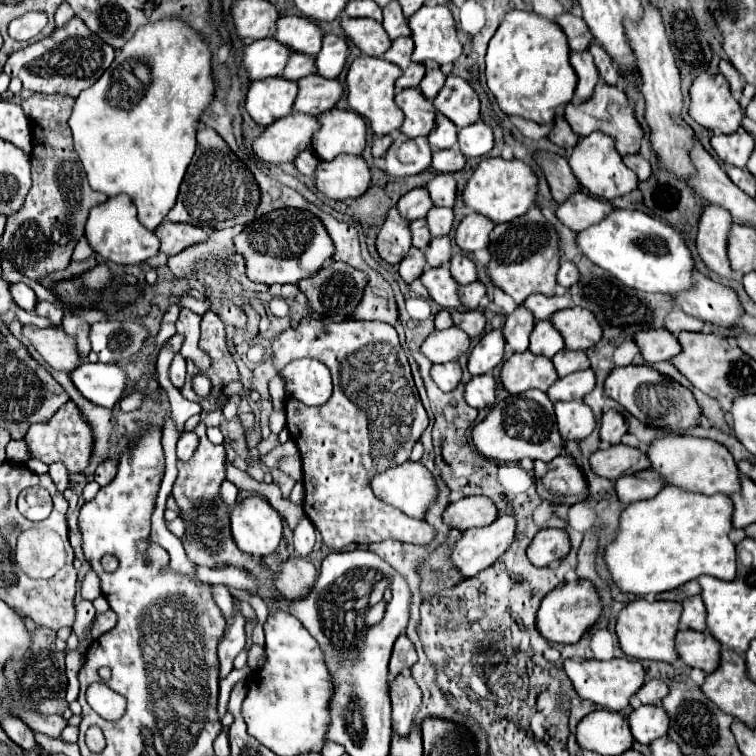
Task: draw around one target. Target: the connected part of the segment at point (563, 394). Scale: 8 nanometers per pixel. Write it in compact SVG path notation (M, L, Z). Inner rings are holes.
M592 369L576 371L566 377L560 377L550 389L548 397L550 401L572 401L572 399L584 399L596 385L596 375Z

